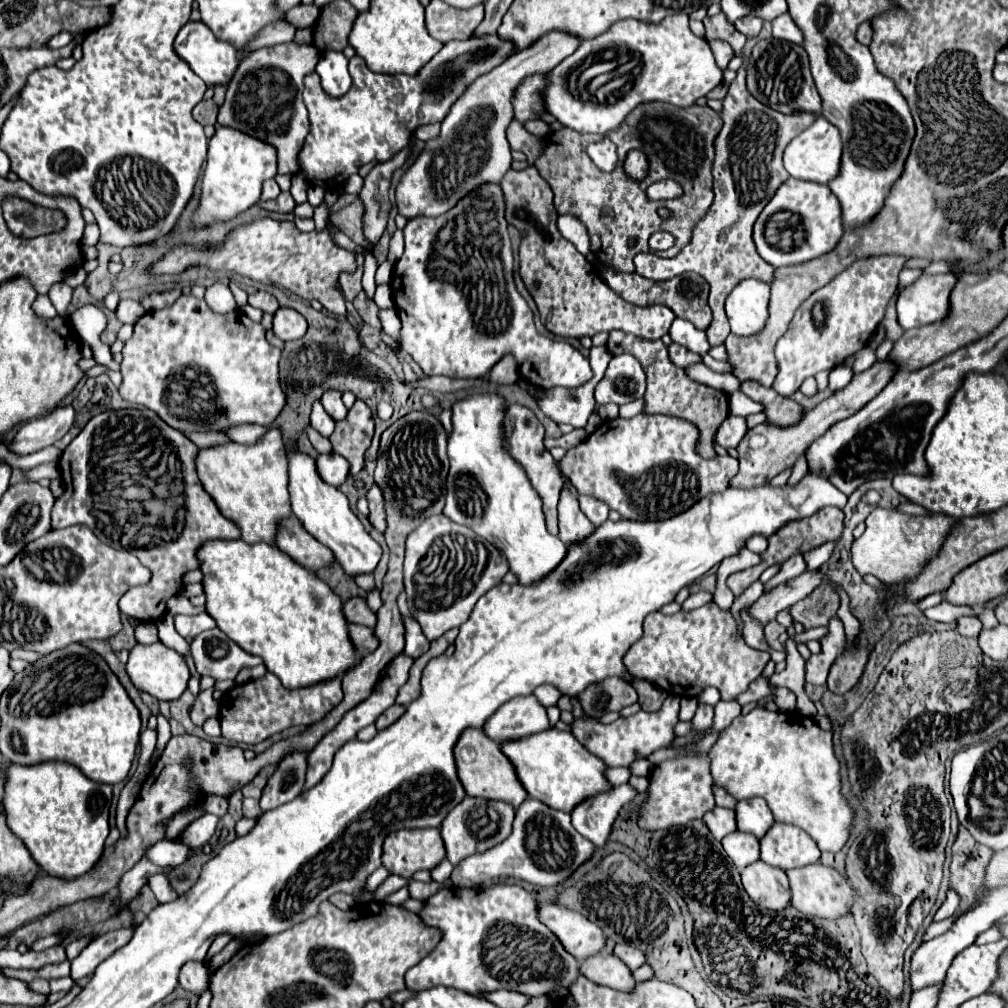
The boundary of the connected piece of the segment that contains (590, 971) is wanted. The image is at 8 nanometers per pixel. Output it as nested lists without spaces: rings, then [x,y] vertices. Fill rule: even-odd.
[[[594,954],[588,960],[580,962],[580,974],[592,980],[594,984],[608,986],[614,990],[624,990],[628,992],[636,982],[632,978],[630,968],[616,958],[614,954]]]

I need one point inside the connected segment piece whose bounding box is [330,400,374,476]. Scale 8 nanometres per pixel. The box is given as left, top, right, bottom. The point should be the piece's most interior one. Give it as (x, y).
(352, 437)

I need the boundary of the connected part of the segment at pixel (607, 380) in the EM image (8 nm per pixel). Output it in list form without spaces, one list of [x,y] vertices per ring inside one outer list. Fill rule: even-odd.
[[[630,354],[612,356],[604,378],[596,386],[598,404],[628,404],[644,396],[646,374],[640,368],[640,362]]]

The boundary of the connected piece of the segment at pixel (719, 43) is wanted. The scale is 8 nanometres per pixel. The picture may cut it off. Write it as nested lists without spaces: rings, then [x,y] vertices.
[[[714,40],[714,42],[710,42],[710,48],[714,52],[714,58],[716,58],[718,68],[724,70],[728,66],[728,62],[732,60],[732,56],[734,56],[730,44],[724,44],[724,40]]]

